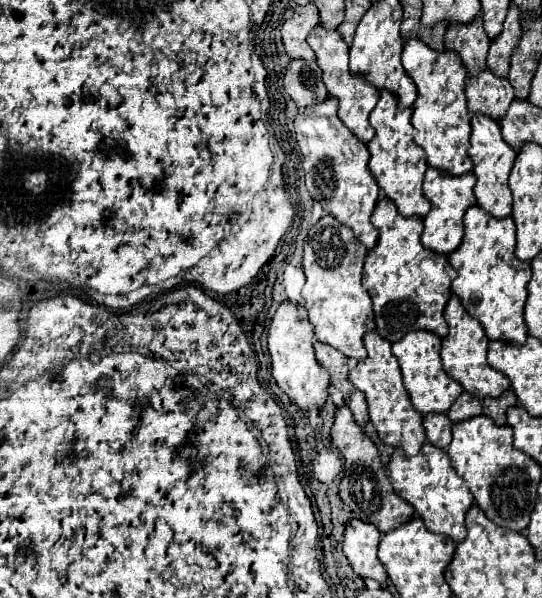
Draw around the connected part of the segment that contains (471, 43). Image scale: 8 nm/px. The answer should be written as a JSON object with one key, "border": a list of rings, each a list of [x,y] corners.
{"border":[[[476,19],[472,27],[448,27],[444,45],[448,51],[460,55],[470,77],[478,75],[480,69],[486,69],[486,53],[490,49],[490,39],[484,35],[480,19]]]}

